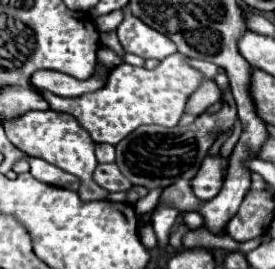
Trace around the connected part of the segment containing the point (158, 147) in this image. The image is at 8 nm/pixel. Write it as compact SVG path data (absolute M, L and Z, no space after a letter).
M220 72L214 82L222 90L222 110L218 114L204 113L198 116L190 126L174 126L174 128L160 128L160 126L140 126L122 142L116 144L116 166L120 172L134 184L144 186L148 190L170 186L176 178L192 180L202 164L204 156L208 154L210 146L214 144L214 136L232 128L236 122L236 102L230 94L230 82L226 72Z

